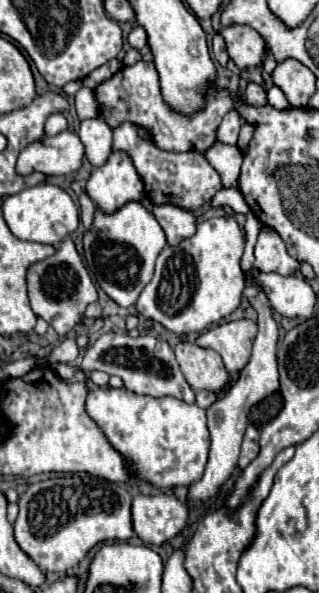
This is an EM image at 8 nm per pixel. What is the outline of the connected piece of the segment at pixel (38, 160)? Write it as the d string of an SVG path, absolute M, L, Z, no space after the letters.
M65 130L57 136L43 138L41 142L31 142L19 152L17 158L17 174L45 174L45 176L59 176L71 174L79 170L85 156L85 148L77 134Z

